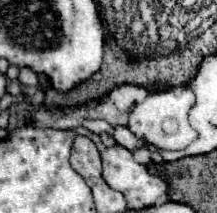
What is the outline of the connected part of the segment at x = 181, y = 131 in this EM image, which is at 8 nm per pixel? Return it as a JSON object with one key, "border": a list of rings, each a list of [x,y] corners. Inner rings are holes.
{"border":[[[170,87],[164,91],[152,91],[142,103],[138,103],[130,111],[128,127],[138,139],[144,139],[156,149],[168,149],[168,151],[186,149],[196,139],[194,129],[190,129],[188,125],[190,105],[194,105],[194,93],[190,93],[190,89],[186,87]]]}

